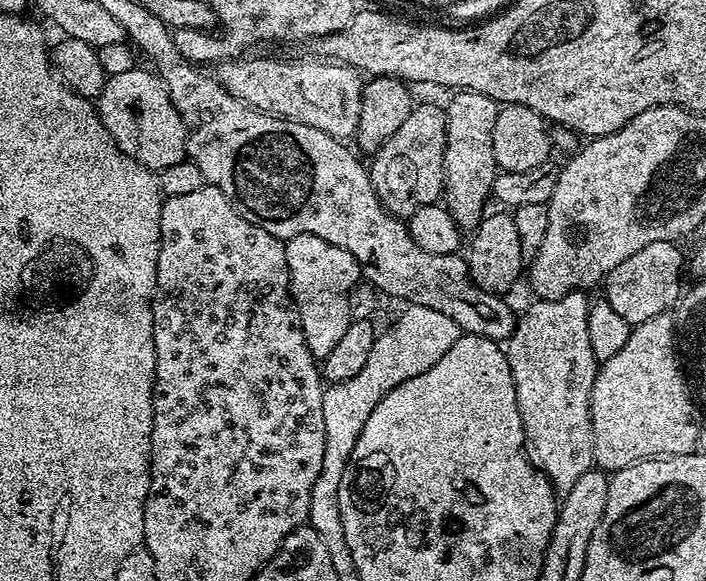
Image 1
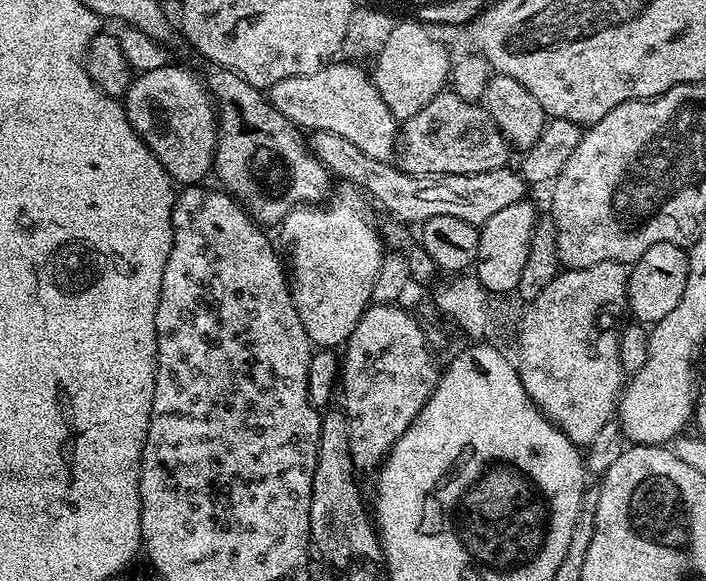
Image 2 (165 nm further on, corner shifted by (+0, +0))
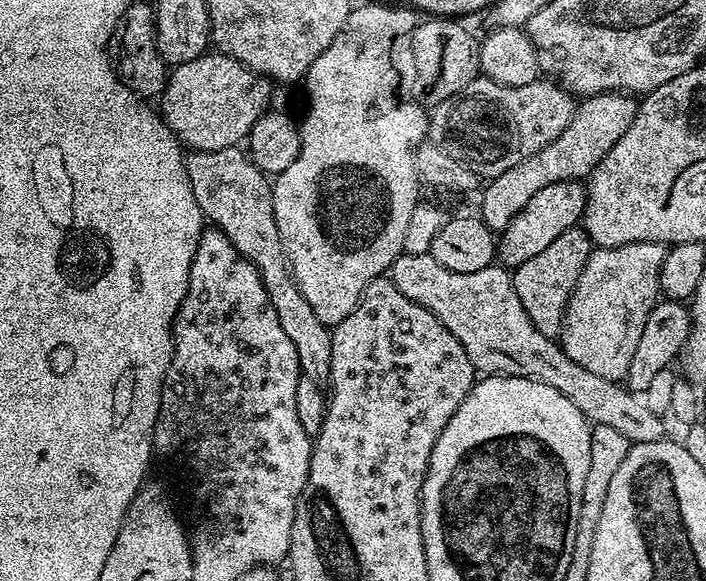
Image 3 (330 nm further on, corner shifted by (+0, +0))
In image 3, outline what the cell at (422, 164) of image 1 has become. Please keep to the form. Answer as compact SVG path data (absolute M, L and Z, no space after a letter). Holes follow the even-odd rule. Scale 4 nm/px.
M480 74L458 94L431 109L427 139L482 178L491 178L554 142L566 130L576 106L572 93L551 79L538 78L526 86L502 86Z

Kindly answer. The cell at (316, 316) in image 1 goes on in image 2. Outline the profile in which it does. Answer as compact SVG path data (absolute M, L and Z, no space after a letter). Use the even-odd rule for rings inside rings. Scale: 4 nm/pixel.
M350 186L347 187L346 190L347 192L340 192L336 197L333 195L323 206L301 206L293 208L292 212L289 213L288 217L282 221L278 228L281 240L279 240L279 243L281 245L284 243L285 246L288 247L289 254L292 255L292 268L290 264L292 301L296 304L298 318L302 318L302 326L306 330L309 340L311 340L313 345L320 350L336 350L348 343L350 334L354 334L354 326L358 326L362 314L367 310L369 304L373 303L372 290L374 288L374 278L378 274L378 266L382 266L382 262L386 255L384 244L380 241L380 236L376 233L375 226L372 225L372 216L368 213L367 204L358 196L360 194L355 187Z

